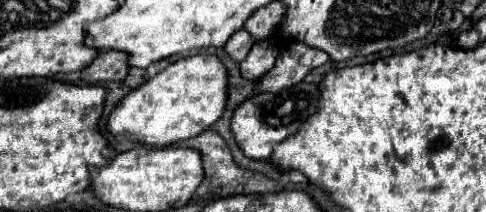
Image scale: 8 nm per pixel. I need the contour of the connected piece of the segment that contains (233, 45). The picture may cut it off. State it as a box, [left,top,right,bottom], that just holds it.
[226,30,254,62]

